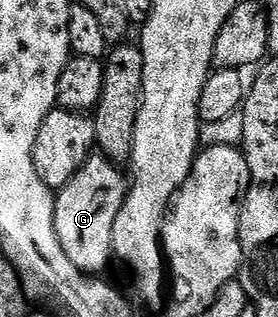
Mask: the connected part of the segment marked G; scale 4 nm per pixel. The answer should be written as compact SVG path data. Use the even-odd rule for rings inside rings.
M100 154L89 157L84 168L80 168L56 193L57 233L65 245L67 258L79 266L79 270L90 274L104 273L109 260L114 259L111 230L115 230L115 218L127 195L127 176L112 160Z

